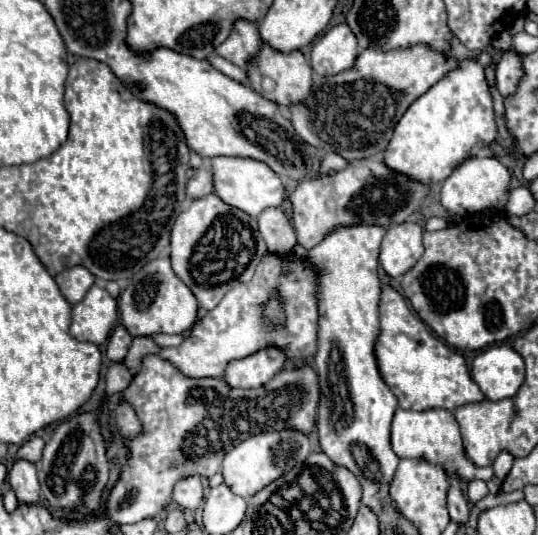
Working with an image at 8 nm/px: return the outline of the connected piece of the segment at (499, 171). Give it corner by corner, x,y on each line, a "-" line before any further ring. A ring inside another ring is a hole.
477,156
465,160
441,186
441,204
451,214
473,216
483,212
505,214
505,202
511,188
511,174
495,156

